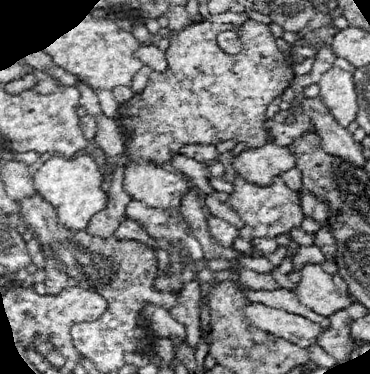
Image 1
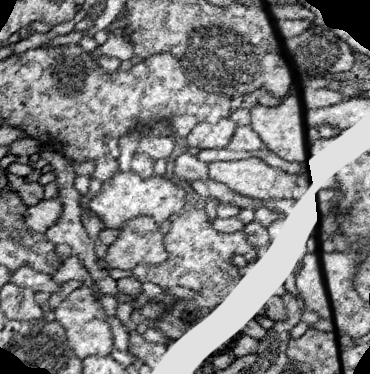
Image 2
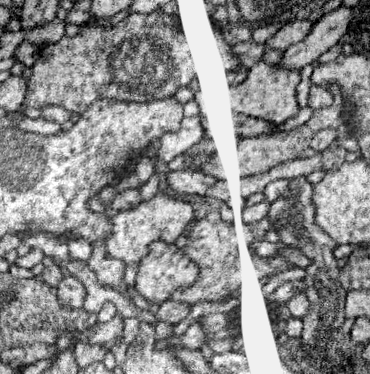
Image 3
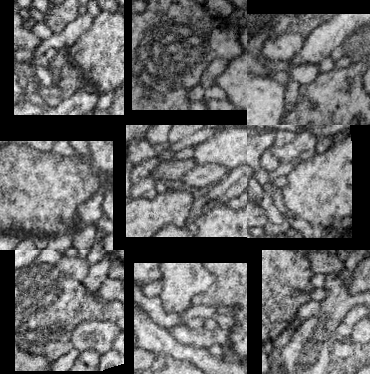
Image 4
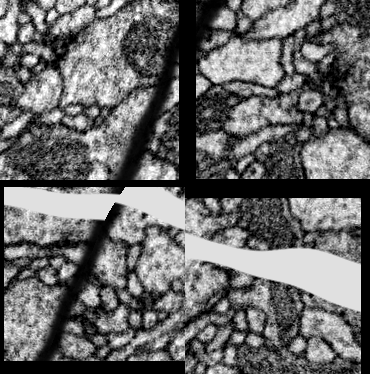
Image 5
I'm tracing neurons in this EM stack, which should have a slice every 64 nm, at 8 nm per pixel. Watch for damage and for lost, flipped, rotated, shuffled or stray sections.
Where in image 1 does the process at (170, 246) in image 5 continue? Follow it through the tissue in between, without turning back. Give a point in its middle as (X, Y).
(259, 165)

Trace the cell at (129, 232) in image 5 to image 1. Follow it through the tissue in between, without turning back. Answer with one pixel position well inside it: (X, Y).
(272, 209)

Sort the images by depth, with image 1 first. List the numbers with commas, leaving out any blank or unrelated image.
1, 4, 2, 3, 5

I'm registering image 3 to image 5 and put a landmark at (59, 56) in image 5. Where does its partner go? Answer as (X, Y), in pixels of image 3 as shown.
(26, 64)

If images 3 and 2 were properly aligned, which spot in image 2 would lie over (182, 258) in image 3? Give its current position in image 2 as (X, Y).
(159, 243)

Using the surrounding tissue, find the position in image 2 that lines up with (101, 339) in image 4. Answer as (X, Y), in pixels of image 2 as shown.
(16, 264)

